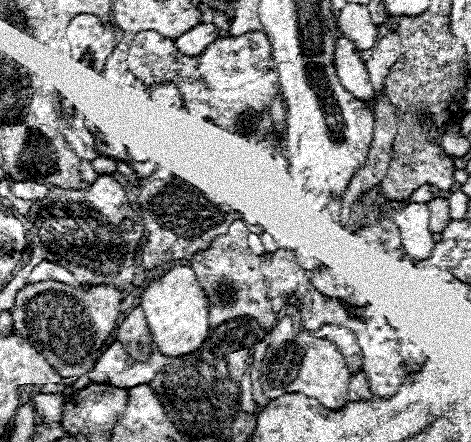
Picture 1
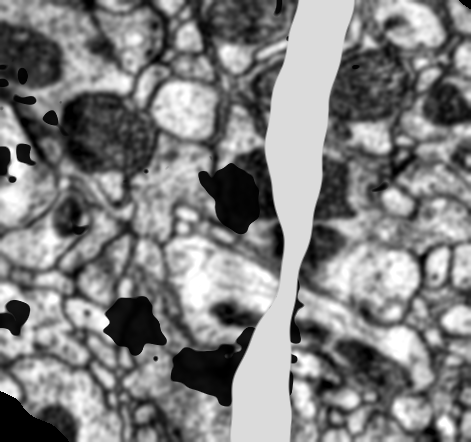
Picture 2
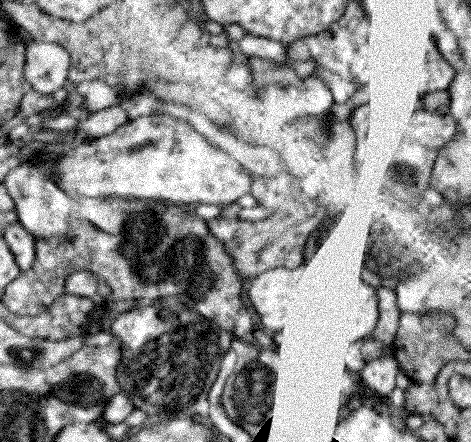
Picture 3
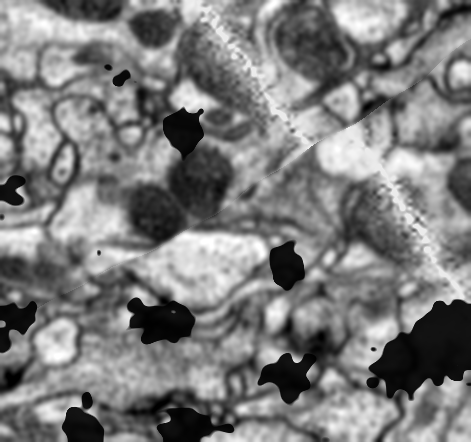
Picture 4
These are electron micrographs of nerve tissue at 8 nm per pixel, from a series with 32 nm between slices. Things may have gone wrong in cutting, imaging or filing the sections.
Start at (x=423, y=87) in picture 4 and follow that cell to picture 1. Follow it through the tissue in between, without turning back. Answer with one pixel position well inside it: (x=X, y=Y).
(x=92, y=411)

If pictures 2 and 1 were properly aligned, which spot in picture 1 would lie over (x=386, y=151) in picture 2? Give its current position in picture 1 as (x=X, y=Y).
(x=108, y=178)

